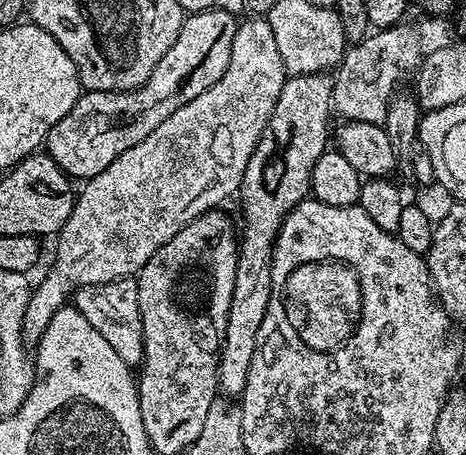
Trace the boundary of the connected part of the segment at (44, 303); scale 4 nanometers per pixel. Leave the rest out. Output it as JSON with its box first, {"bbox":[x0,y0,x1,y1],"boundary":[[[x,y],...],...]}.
{"bbox":[20,19,286,341],"boundary":[[[241,19],[237,23],[226,74],[222,74],[206,94],[198,94],[194,102],[186,102],[182,110],[174,110],[154,134],[142,138],[142,142],[126,150],[126,154],[118,154],[102,174],[90,178],[81,187],[84,189],[79,189],[70,218],[66,218],[66,226],[58,229],[56,261],[41,278],[40,285],[31,289],[26,302],[26,314],[22,316],[20,327],[25,341],[40,341],[46,326],[50,326],[50,318],[73,299],[77,288],[135,277],[146,262],[150,262],[152,255],[193,219],[192,207],[215,184],[218,191],[232,193],[243,184],[250,154],[254,154],[262,138],[262,130],[268,125],[286,79],[284,64],[280,61],[267,19],[248,19],[252,20]]]}

